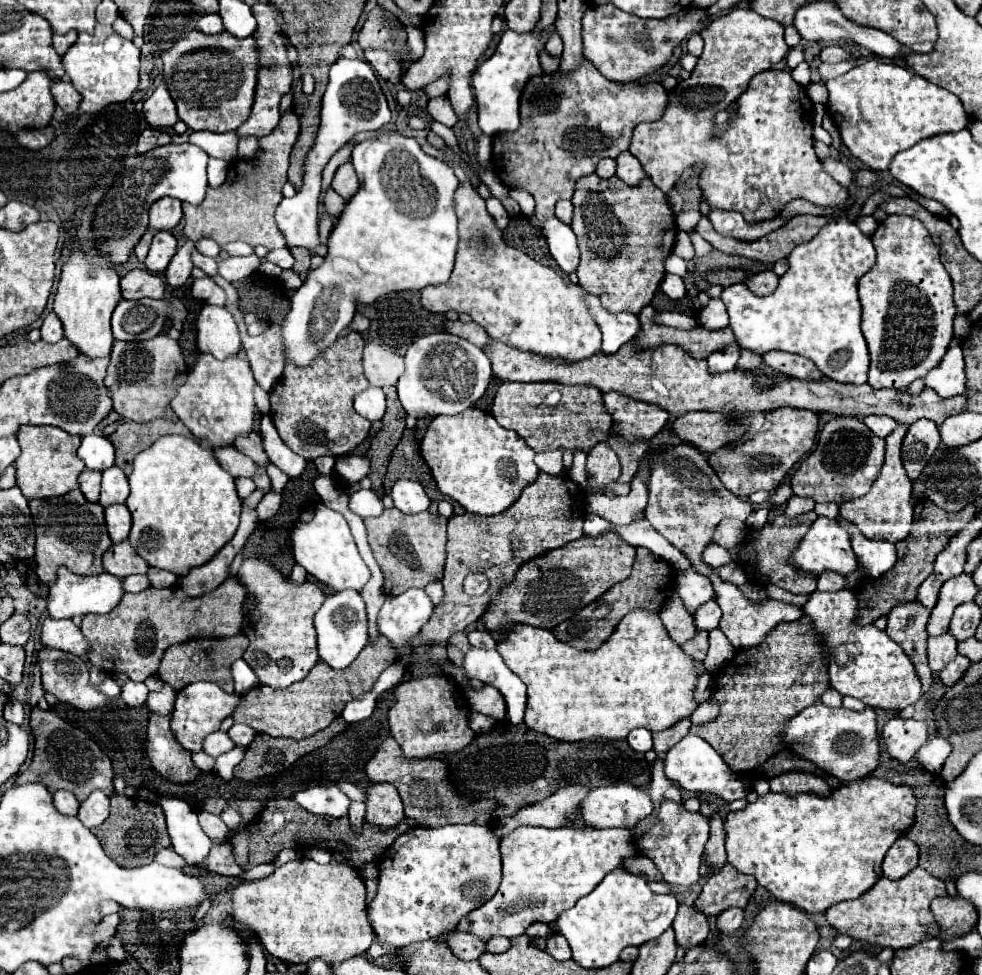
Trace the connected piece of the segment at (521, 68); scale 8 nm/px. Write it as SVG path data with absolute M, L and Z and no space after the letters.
M554 25L544 27L542 33L536 33L536 31L516 33L512 29L506 29L500 37L500 43L498 43L494 55L476 67L476 71L472 75L472 87L474 87L474 95L476 95L476 105L478 105L478 123L486 135L518 129L520 95L532 77L544 73L538 55L544 49L550 35L554 35L554 33L556 33Z

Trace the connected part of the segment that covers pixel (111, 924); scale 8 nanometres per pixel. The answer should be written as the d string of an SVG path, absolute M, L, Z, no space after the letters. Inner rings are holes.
M118 913L111 914L103 918L102 923L93 934L93 941L99 945L104 940L113 936L120 921Z

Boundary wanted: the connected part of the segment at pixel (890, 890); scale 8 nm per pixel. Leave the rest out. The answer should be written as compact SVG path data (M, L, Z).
M916 867L898 881L890 881L886 877L878 879L878 883L858 899L830 907L826 919L840 935L848 935L856 941L862 941L864 945L872 945L880 949L890 947L892 951L898 951L922 939L940 935L940 927L932 921L932 911L930 911L930 901L938 895L946 895L944 883L928 875L924 869Z

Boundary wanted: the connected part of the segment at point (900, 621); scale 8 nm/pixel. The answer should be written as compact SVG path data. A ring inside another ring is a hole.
M918 601L904 603L894 607L894 611L888 615L888 627L886 627L888 637L892 637L914 663L924 693L930 689L934 681L934 673L930 671L926 659L928 617L930 617L930 609L922 607Z

